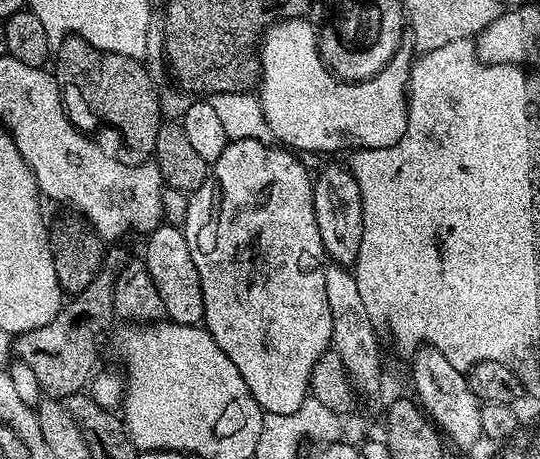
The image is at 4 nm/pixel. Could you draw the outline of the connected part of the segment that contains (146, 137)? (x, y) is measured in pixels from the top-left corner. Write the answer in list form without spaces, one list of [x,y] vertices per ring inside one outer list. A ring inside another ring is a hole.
[[[67,36],[56,52],[62,72],[82,91],[82,96],[100,115],[122,135],[122,140],[138,155],[150,158],[155,155],[157,134],[163,124],[160,92],[155,80],[142,60],[133,60],[124,54],[105,52],[78,36]]]

